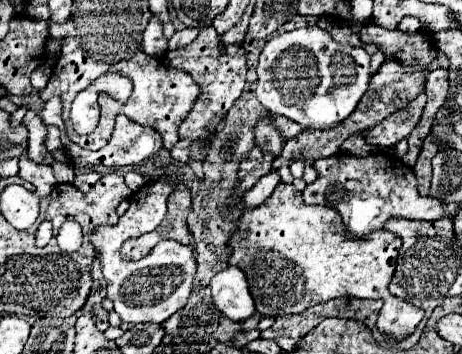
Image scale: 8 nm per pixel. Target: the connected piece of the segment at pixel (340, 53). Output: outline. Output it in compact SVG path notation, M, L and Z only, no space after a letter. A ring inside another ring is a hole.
M317 25L279 33L269 39L257 65L257 99L273 115L285 115L307 129L329 129L347 119L369 85L369 55L351 43L337 43ZM303 79L303 83L289 83Z

